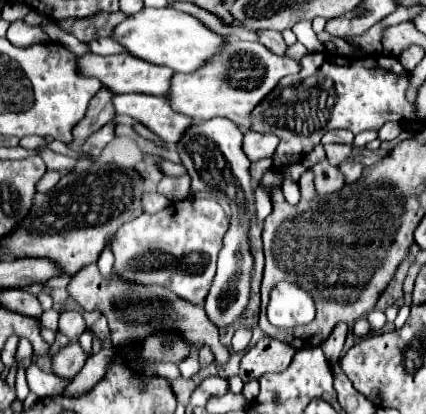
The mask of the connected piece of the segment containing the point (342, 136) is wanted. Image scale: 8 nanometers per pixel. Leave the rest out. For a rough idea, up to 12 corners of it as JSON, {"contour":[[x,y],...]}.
{"contour":[[344,129],[328,130],[321,139],[323,145],[348,143],[354,135]]}

